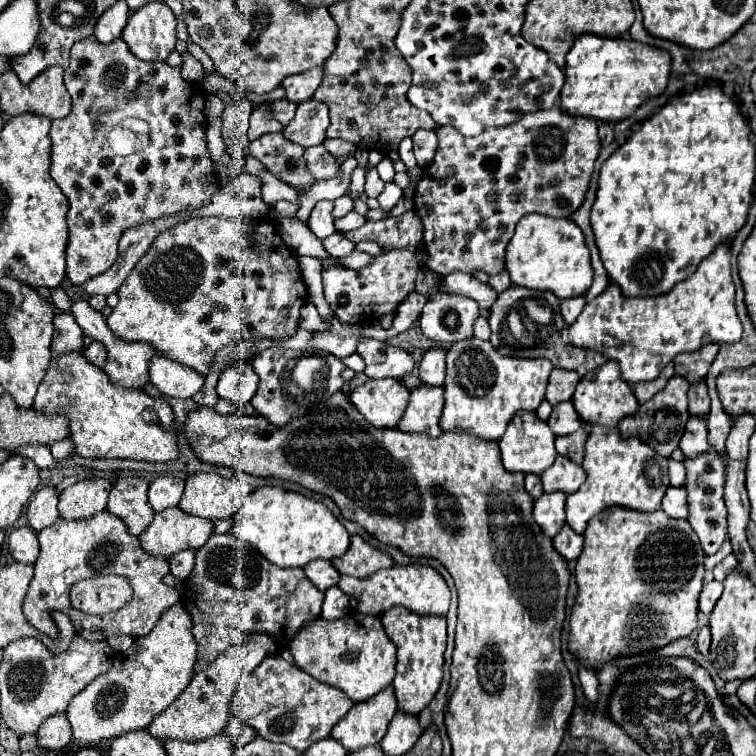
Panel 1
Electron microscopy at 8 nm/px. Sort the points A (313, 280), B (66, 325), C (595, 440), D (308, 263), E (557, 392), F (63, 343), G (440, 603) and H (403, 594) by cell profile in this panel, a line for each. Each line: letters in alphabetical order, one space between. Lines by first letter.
A D
B F
C
E
G H

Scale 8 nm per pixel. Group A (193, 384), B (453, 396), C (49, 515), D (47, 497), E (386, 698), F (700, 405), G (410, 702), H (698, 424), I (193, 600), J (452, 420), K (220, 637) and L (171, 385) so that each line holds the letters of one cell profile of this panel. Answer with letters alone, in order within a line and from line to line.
A L
B J
C D
E
F
G
H
I K

